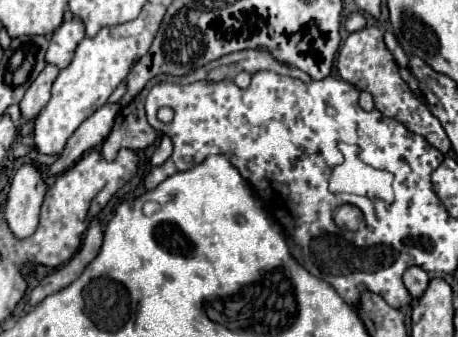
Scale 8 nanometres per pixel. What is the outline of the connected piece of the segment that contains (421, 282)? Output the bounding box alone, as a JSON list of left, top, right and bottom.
[403,266,429,298]

